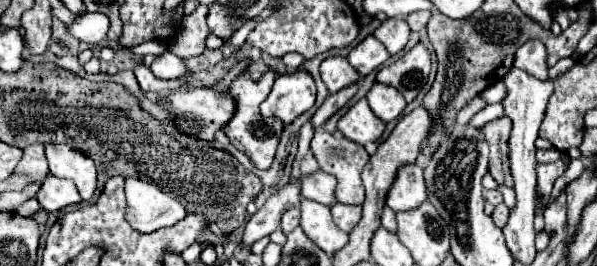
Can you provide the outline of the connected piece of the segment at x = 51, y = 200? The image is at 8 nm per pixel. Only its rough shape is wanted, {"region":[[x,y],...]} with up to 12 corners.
{"region":[[46,176],[36,200],[48,212],[78,204],[74,182]]}

